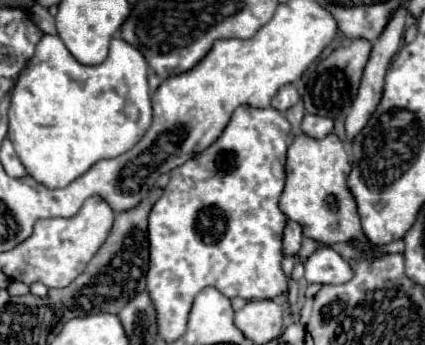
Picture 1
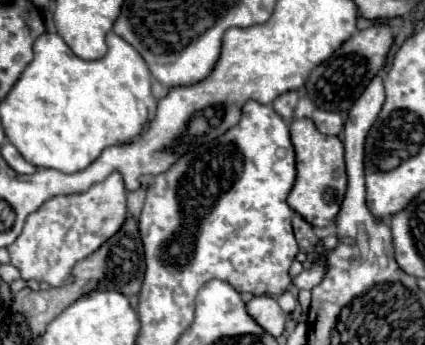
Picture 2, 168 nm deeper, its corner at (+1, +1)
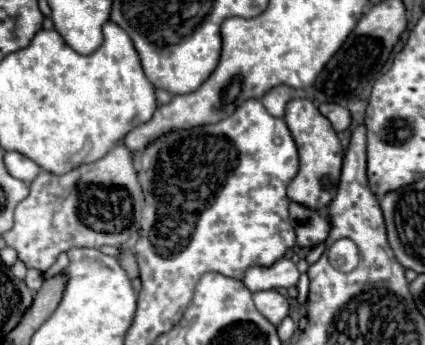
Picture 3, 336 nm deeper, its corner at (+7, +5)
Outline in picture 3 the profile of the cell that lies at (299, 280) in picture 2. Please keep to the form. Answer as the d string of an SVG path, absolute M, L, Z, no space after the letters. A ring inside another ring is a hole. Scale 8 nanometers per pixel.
M282 258L276 264L272 264L270 268L260 268L260 266L250 268L242 282L250 292L262 292L262 290L270 290L270 288L296 286L298 278L300 278L300 272L298 272L296 264L288 258Z

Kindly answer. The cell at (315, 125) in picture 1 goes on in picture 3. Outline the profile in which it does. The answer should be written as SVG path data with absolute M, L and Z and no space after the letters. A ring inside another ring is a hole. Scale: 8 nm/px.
M320 104L318 110L320 110L320 114L324 118L330 120L330 124L332 124L332 128L336 132L342 132L342 130L346 130L350 126L350 114L348 114L346 108L342 108L338 104Z

